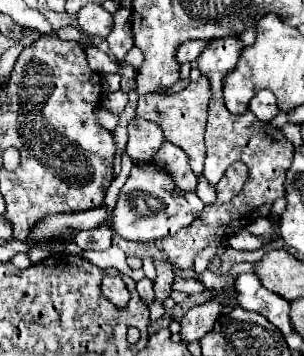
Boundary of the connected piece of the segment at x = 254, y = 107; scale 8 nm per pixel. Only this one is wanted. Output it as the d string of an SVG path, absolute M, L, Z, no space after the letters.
M260 90L248 104L248 110L262 122L268 122L276 116L278 106L276 106L276 98L274 94L270 94L270 90Z

